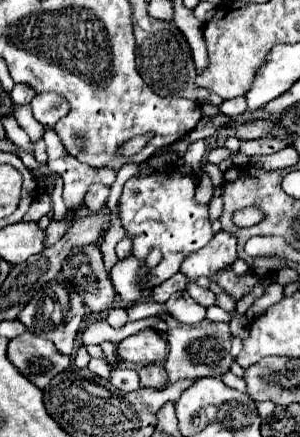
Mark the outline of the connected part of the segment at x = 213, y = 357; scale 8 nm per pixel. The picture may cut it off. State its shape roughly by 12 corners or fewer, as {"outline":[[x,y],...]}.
{"outline":[[171,321],[169,387],[221,377],[235,361],[229,323]]}

